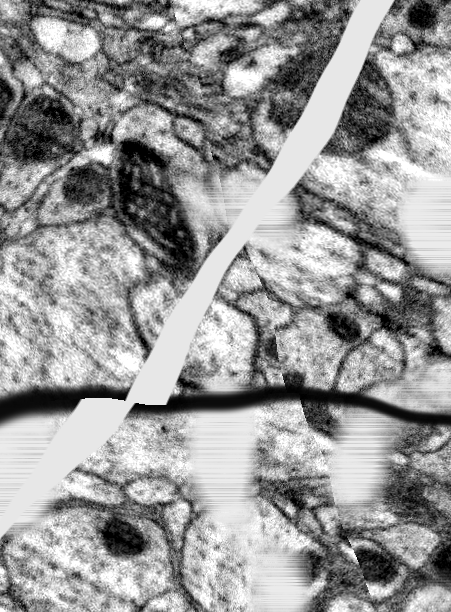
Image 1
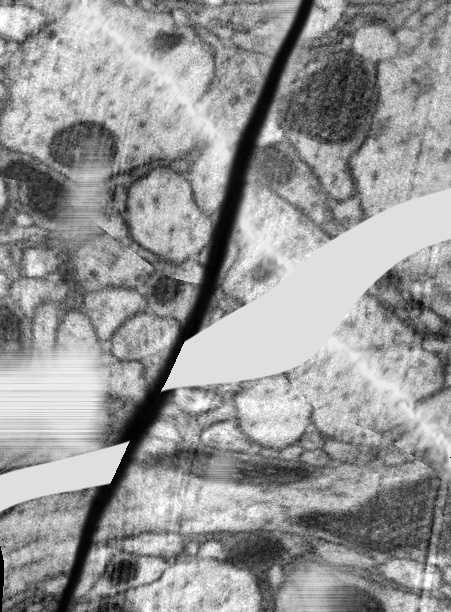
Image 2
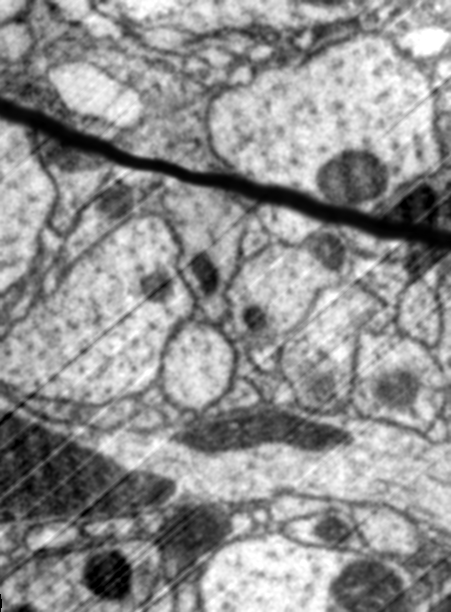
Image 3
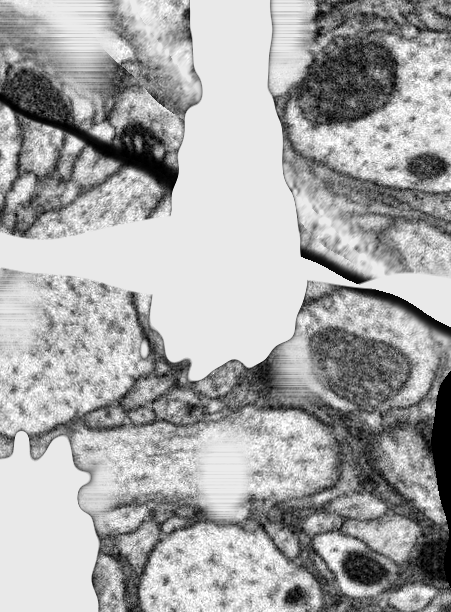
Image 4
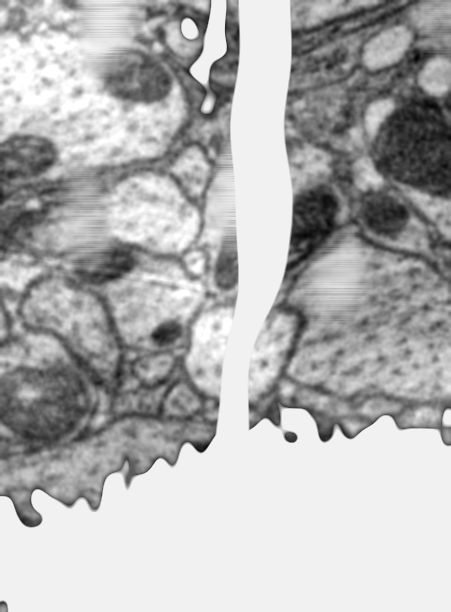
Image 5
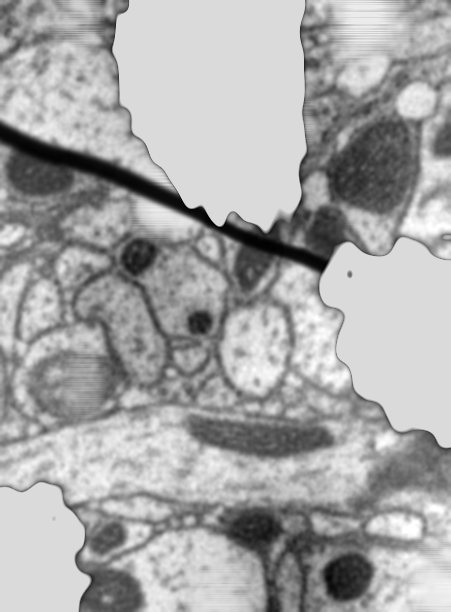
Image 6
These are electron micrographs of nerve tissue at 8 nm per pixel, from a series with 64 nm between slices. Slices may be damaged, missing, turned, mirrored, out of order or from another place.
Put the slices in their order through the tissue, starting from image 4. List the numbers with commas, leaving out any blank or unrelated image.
4, 1, 5, 6, 2, 3

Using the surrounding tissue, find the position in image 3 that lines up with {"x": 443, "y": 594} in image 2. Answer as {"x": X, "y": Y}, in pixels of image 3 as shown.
{"x": 27, "y": 555}

